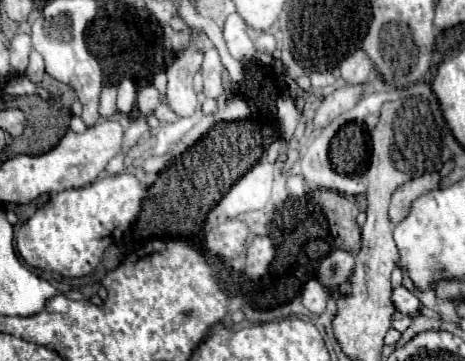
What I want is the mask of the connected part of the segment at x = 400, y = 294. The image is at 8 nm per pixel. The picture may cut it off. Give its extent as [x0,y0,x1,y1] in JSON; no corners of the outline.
[392,285,422,315]

